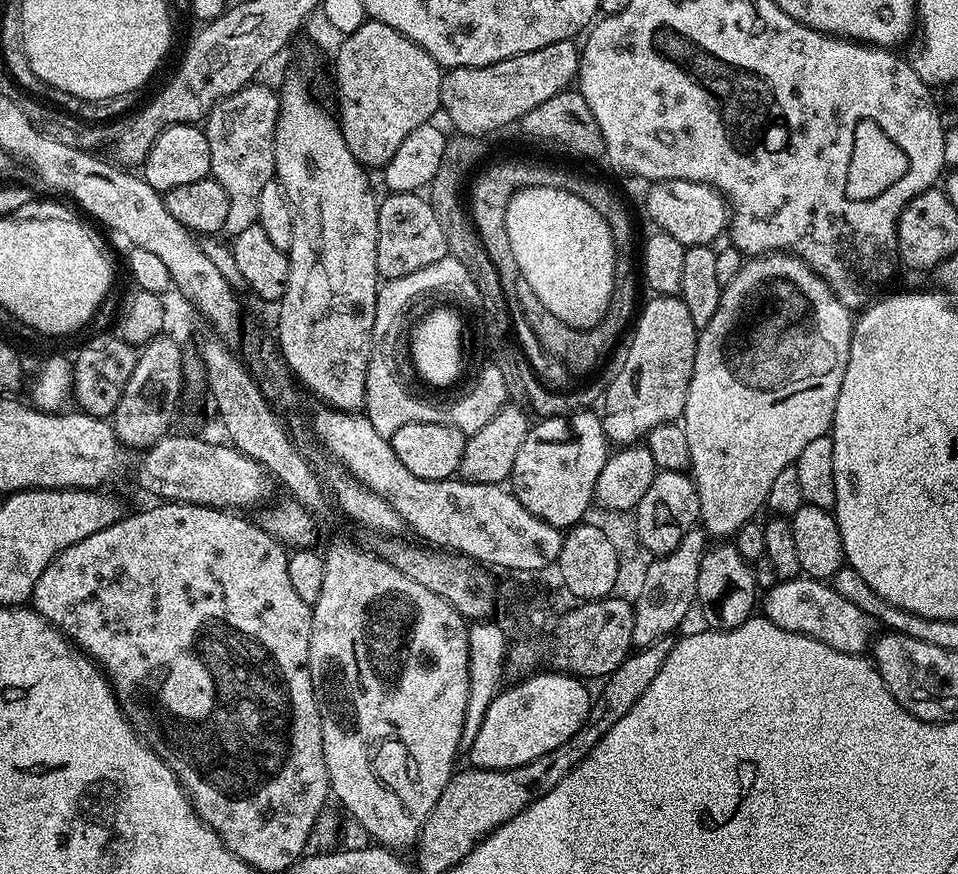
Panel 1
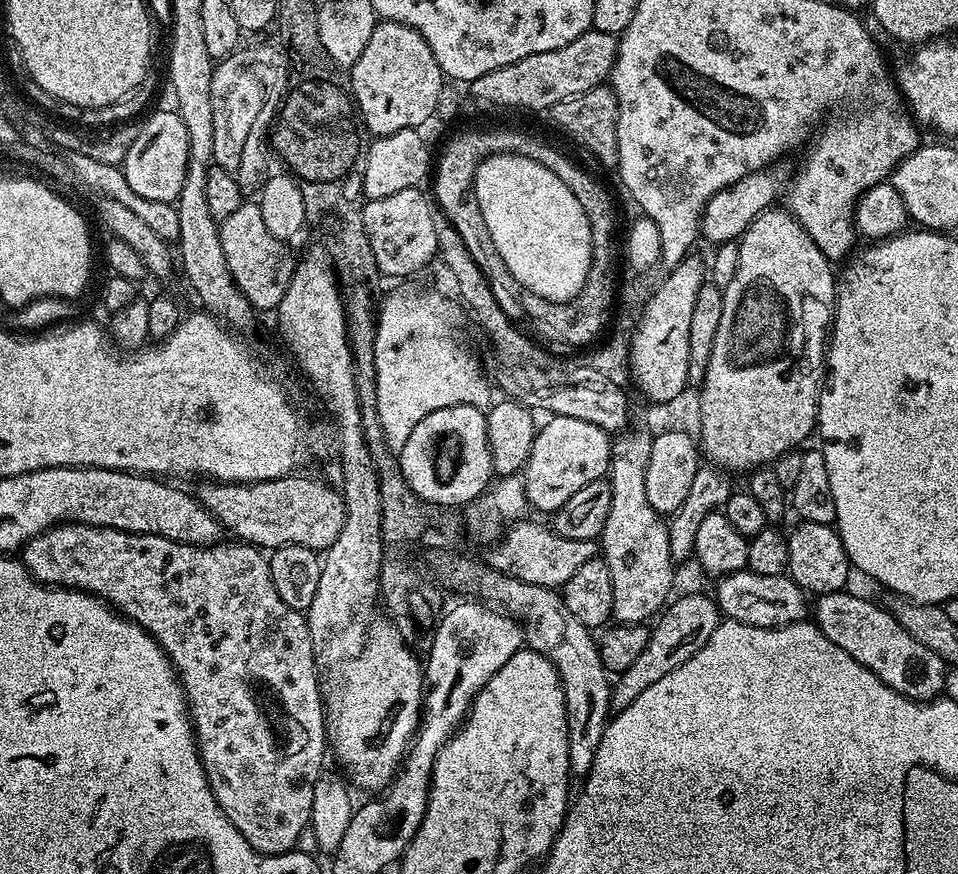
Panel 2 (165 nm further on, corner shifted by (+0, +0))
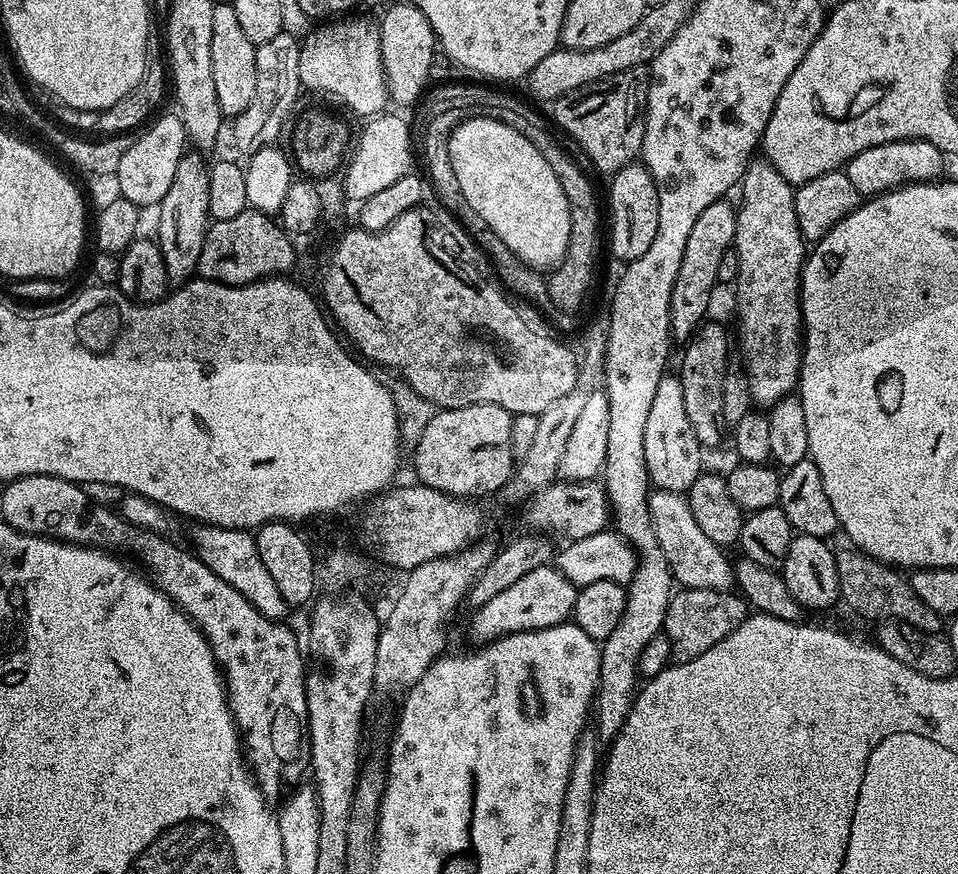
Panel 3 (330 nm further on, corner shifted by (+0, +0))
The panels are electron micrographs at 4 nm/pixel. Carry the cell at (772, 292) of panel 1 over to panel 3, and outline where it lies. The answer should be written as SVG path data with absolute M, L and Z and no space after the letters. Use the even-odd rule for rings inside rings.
M756 158L749 163L747 170L744 172L743 181L739 185L739 192L740 204L738 203L738 211L736 213L736 242L734 245L734 251L738 254L738 278L734 285L734 291L736 291L736 312L740 315L740 356L744 359L742 371L748 378L748 389L750 390L753 401L757 405L765 404L765 406L771 406L777 404L783 396L793 395L794 389L800 382L800 357L802 355L800 275L804 269L806 259L806 241L798 230L798 218L794 214L794 198L796 197L796 193L793 185L789 184L786 178L782 178L782 174L778 174L778 170L774 170L774 166L768 163L767 159Z

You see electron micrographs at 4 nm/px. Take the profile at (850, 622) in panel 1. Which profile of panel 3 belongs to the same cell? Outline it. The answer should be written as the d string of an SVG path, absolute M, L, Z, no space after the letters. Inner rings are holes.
M661 488L649 491L650 522L659 546L666 556L672 577L679 587L690 589L722 589L731 591L735 585L734 566L723 553L723 547L711 541L690 511L688 497L683 492L671 492Z

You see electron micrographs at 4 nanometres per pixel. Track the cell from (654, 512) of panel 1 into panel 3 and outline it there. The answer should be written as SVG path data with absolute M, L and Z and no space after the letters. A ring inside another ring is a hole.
M665 375L658 382L650 415L646 417L646 470L651 487L687 493L701 474L700 455L702 449L694 434L694 426L690 426L690 418L686 418L680 381L675 375Z

